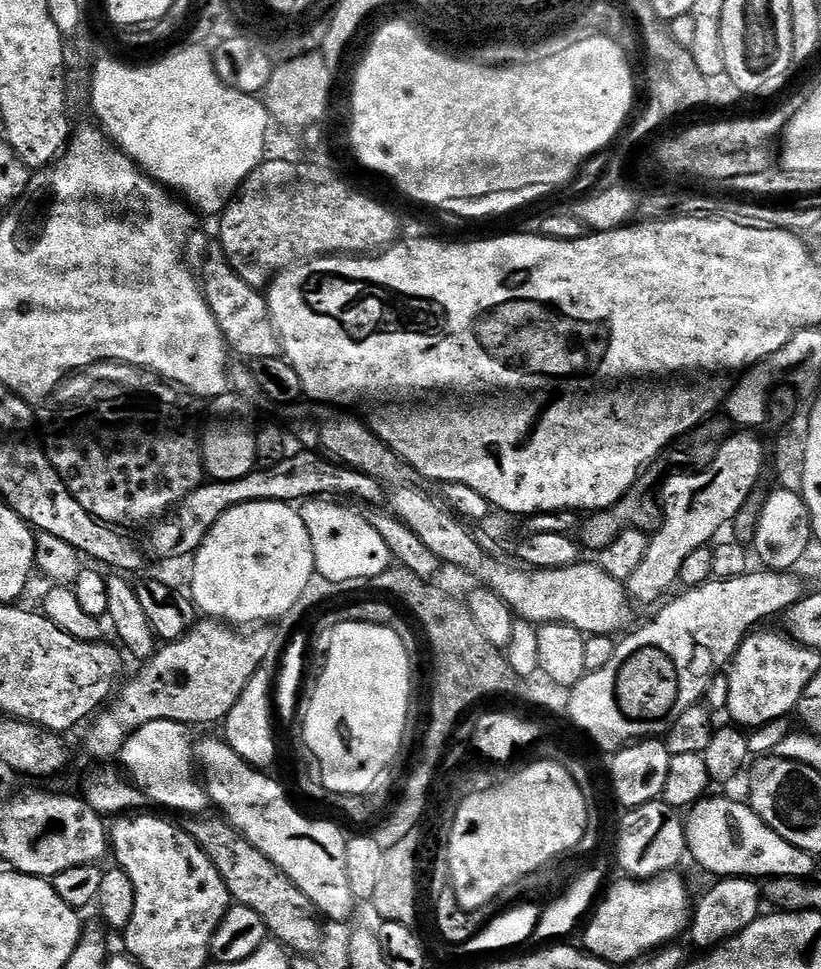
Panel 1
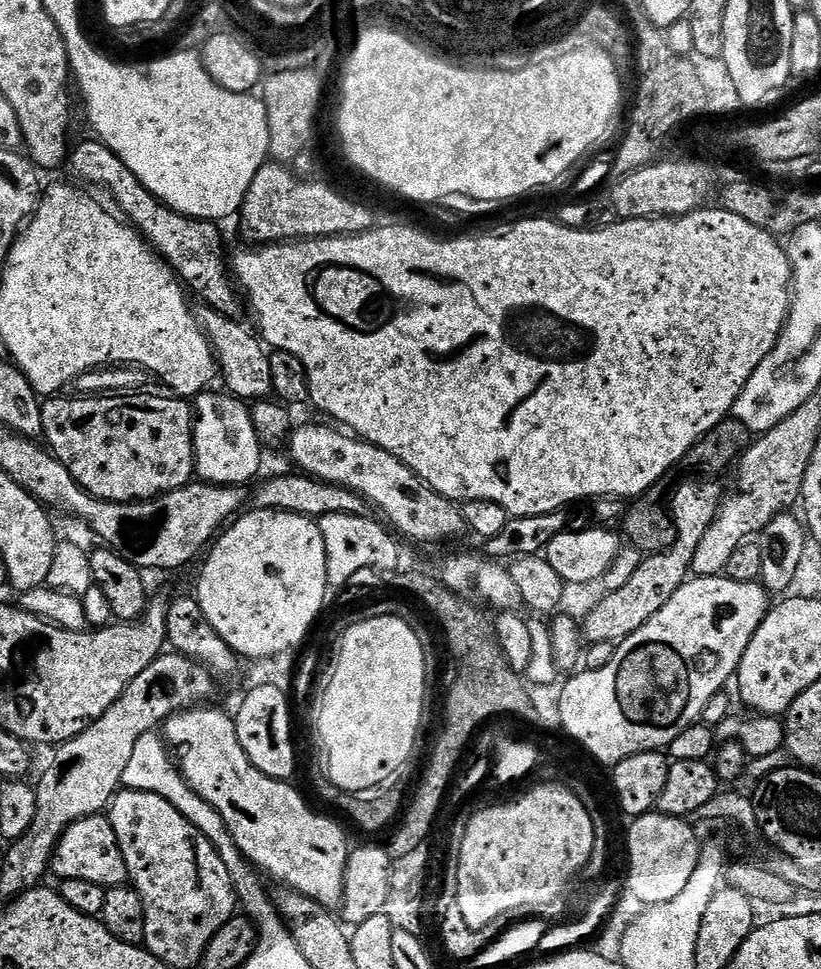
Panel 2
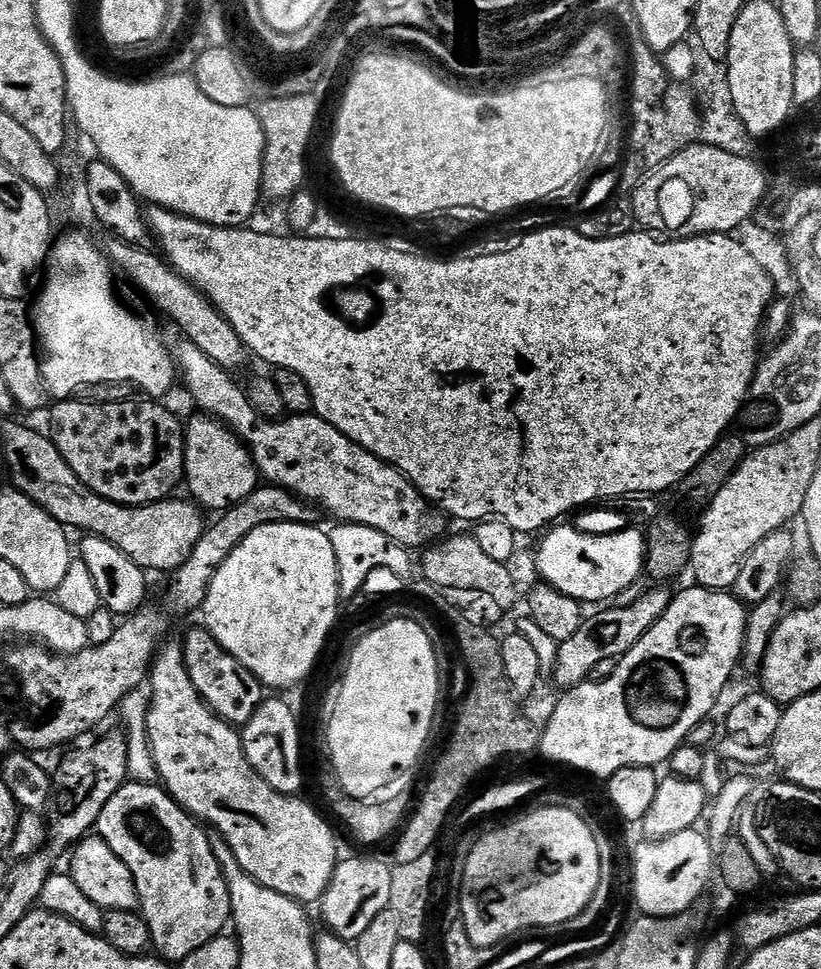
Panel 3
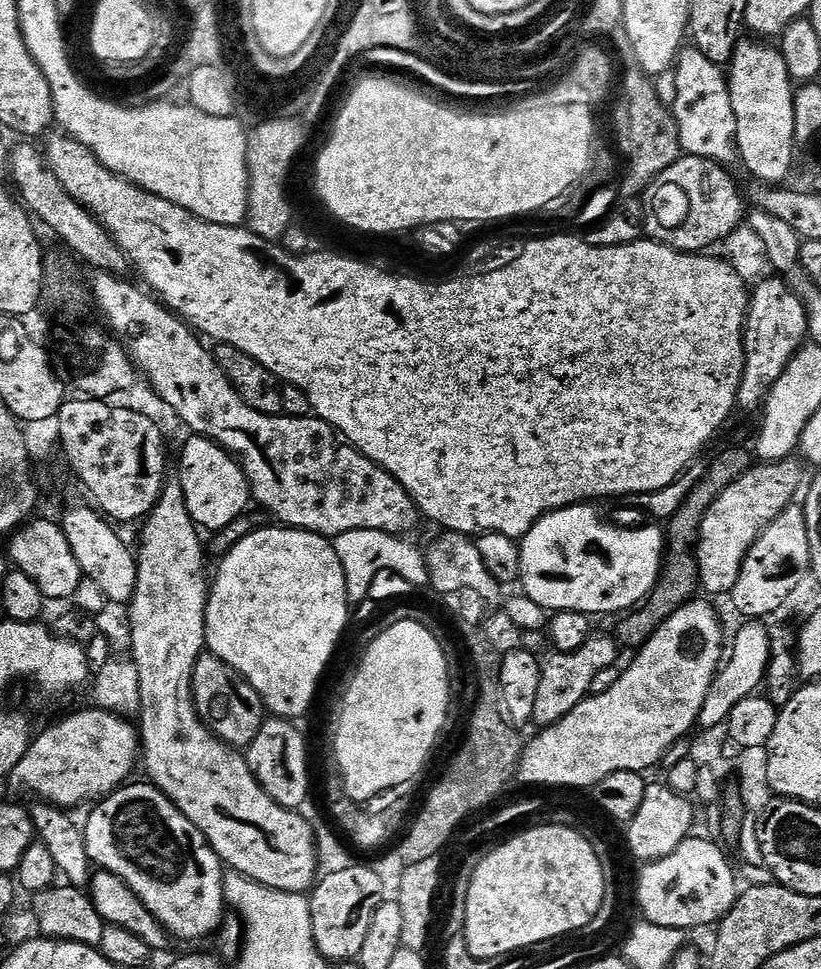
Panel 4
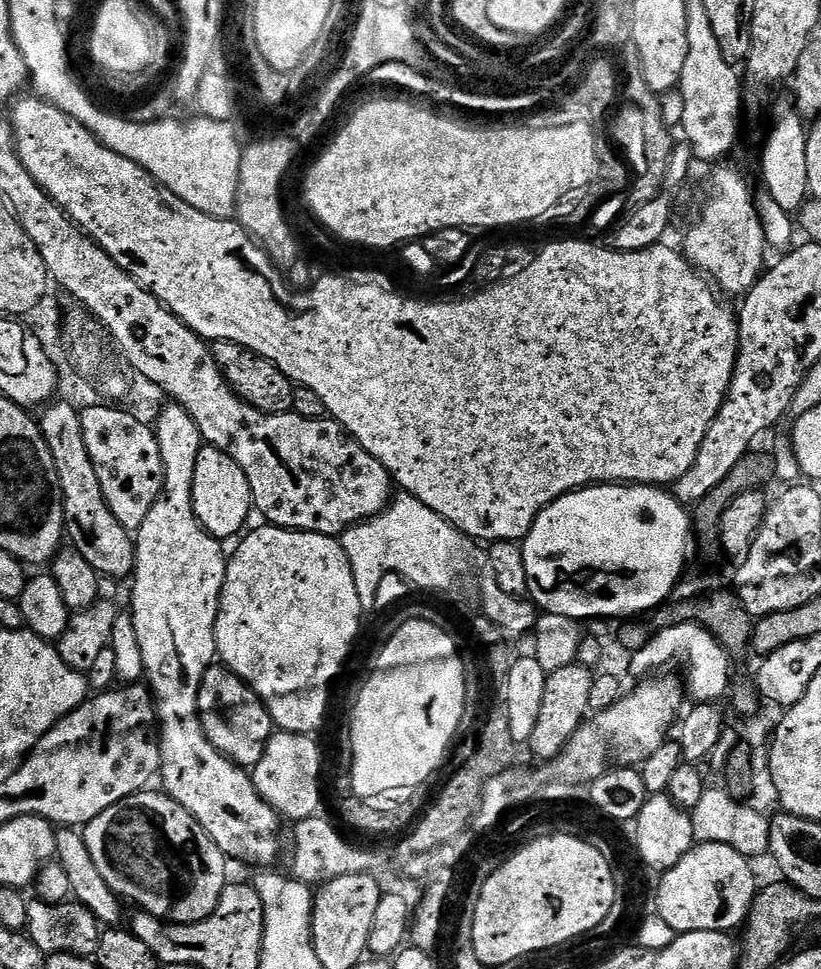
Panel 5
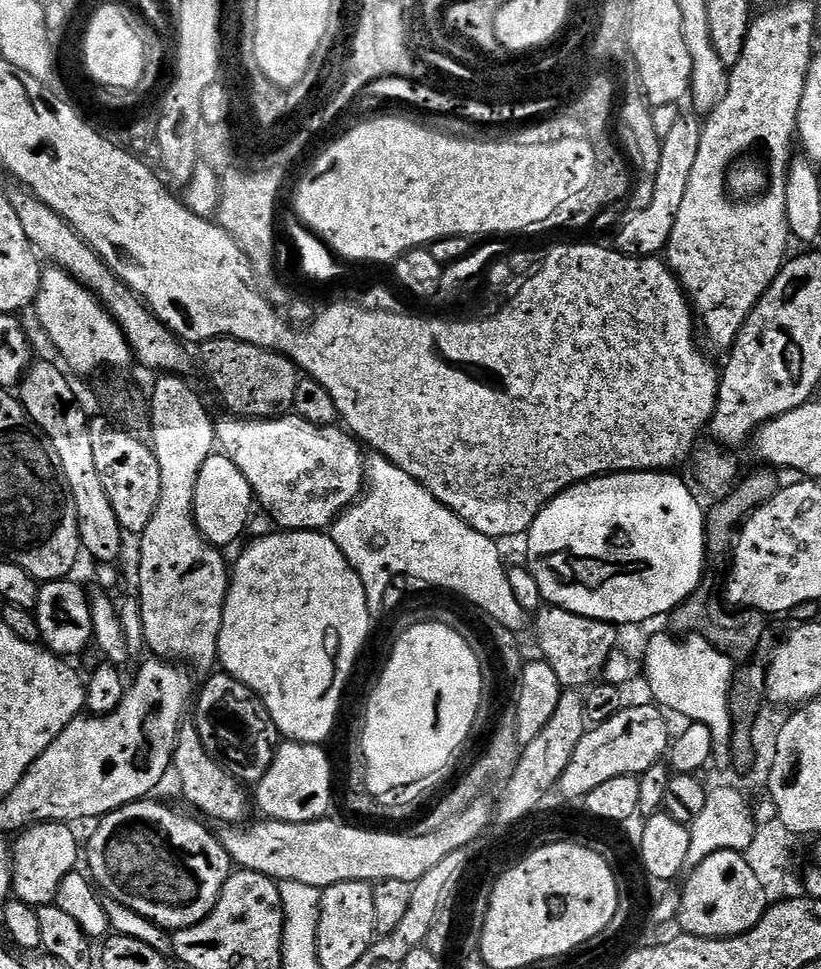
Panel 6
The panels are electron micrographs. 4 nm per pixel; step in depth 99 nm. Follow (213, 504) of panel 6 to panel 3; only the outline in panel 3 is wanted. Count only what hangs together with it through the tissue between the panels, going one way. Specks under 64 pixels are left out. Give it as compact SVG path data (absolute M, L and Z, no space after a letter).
M196 414L196 417L186 424L183 434L184 480L186 488L188 484L189 490L192 491L191 499L201 509L232 508L258 487L258 473L256 463L252 461L252 453L231 428L207 414Z

